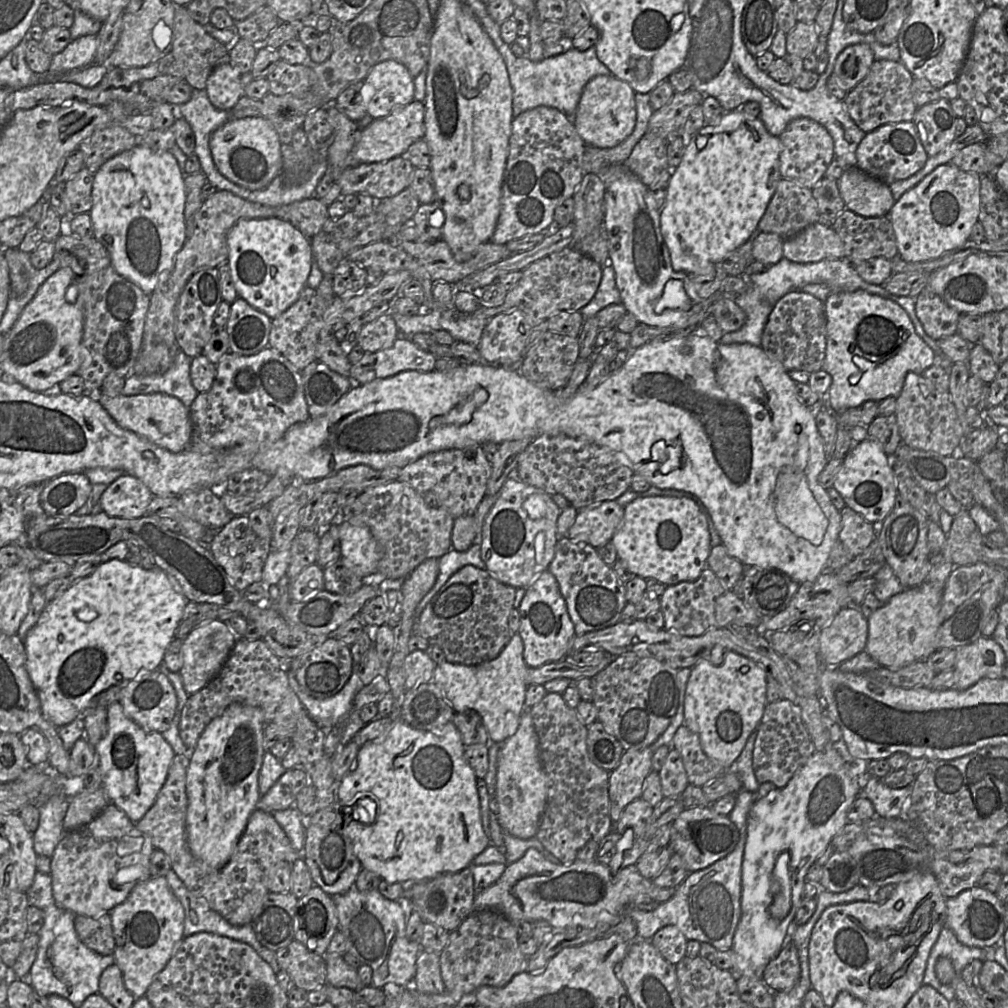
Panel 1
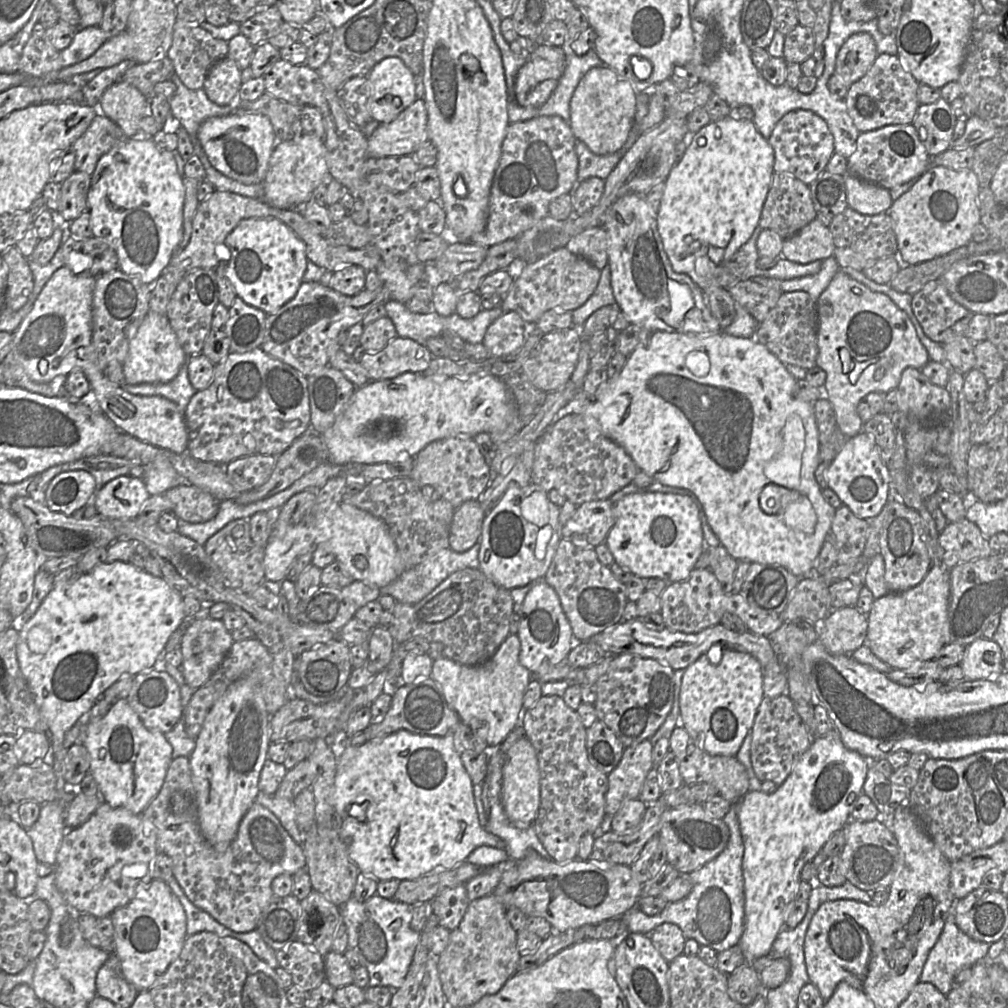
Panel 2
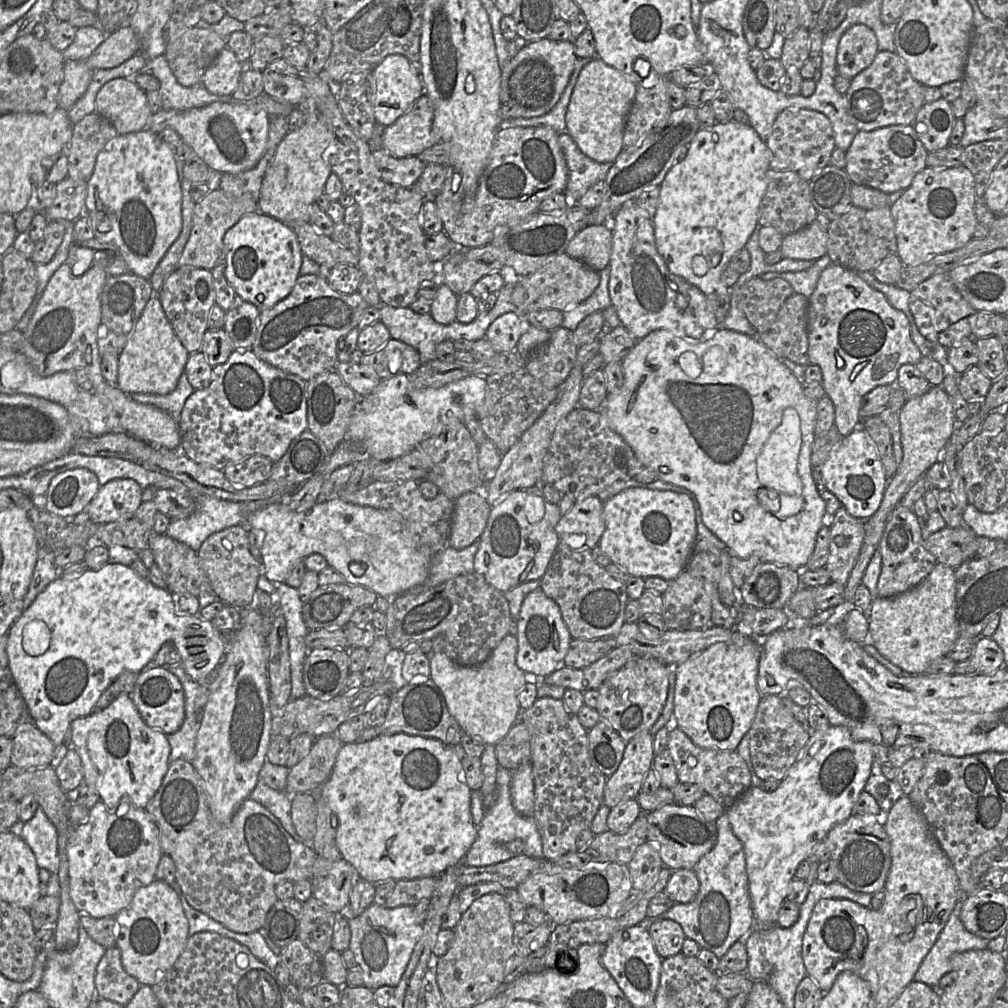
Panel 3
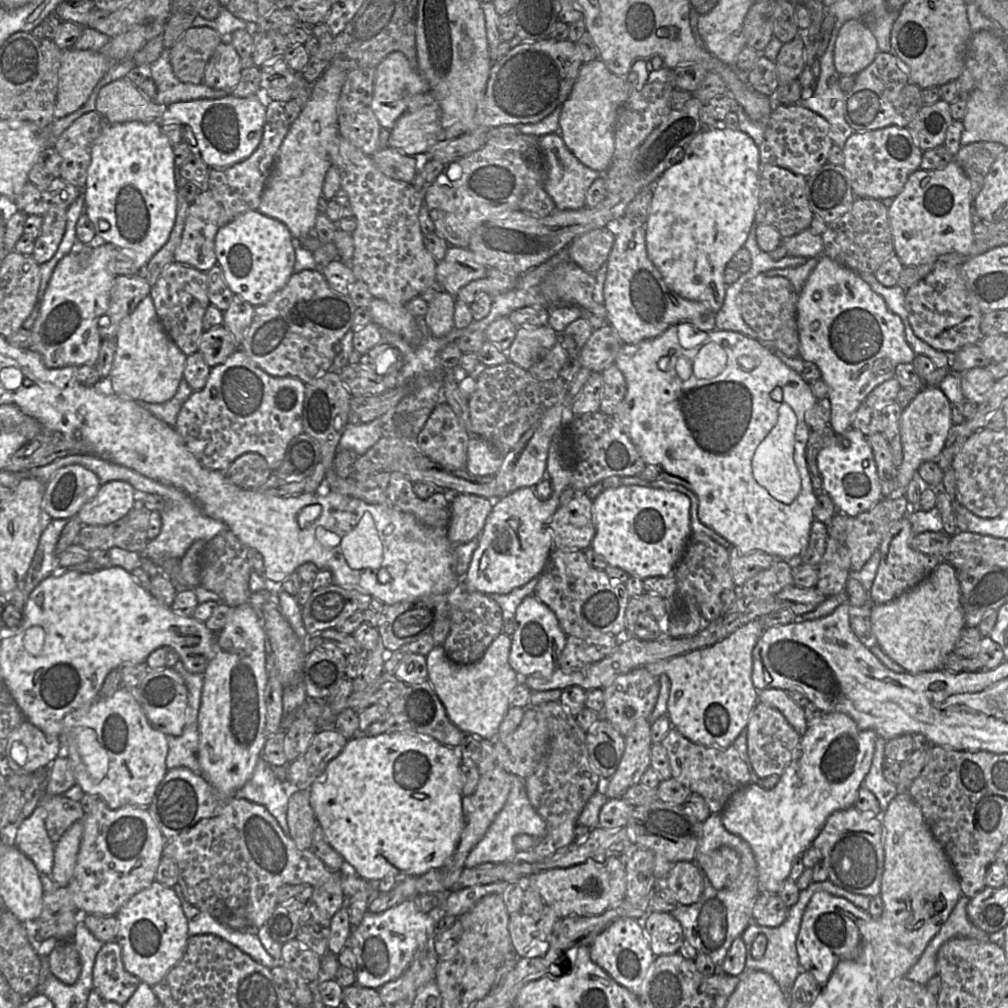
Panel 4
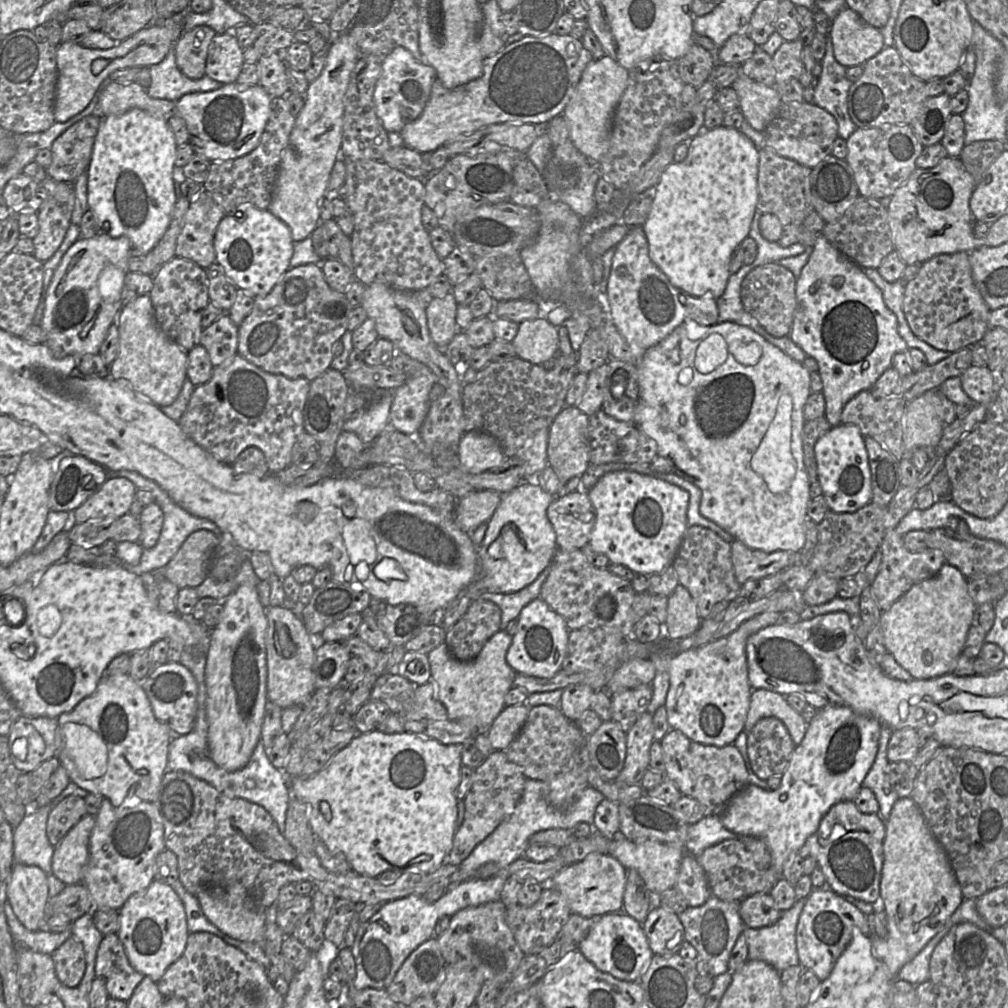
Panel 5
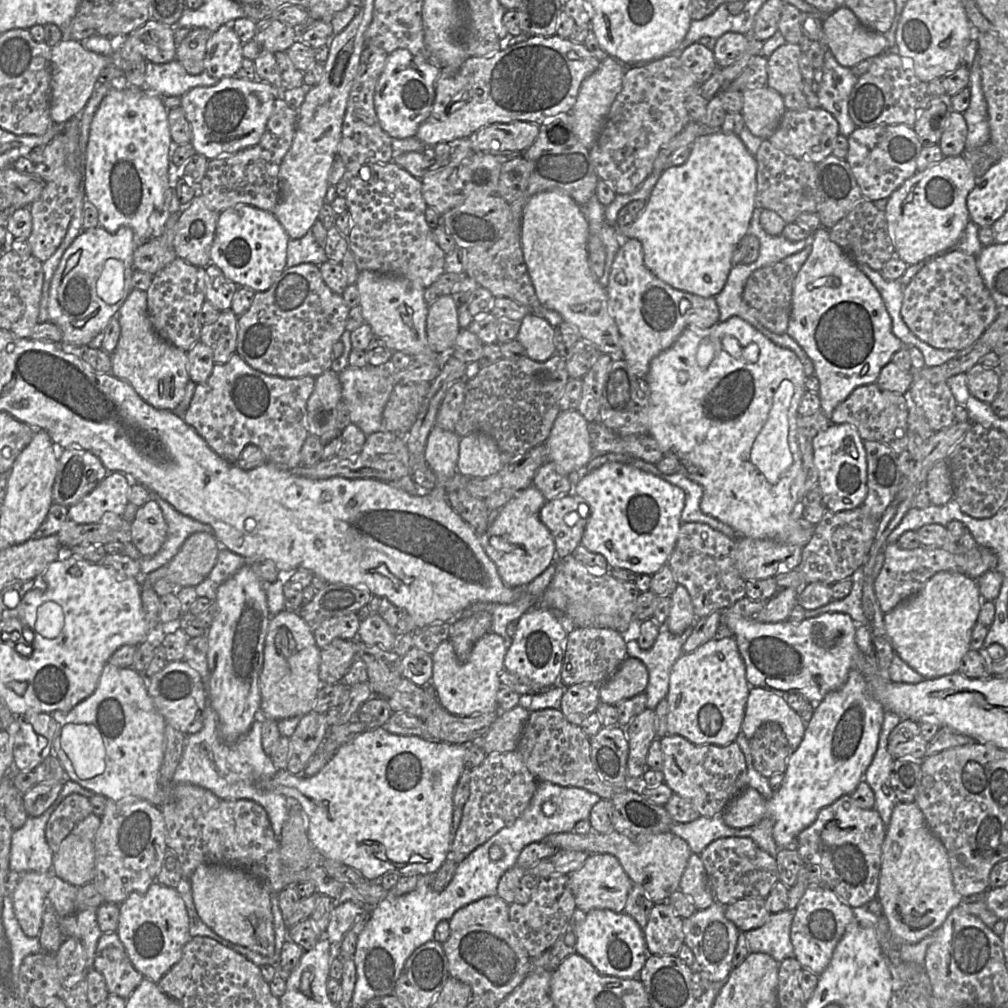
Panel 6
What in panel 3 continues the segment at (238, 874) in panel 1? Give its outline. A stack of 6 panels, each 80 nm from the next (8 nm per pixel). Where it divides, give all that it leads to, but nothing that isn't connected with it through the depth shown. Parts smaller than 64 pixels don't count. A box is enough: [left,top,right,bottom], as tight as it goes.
[146,760,318,933]

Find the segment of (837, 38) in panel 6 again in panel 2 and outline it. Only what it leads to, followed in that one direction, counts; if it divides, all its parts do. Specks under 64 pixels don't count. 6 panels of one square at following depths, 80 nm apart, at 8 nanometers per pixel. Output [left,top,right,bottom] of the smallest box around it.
[835,32,877,85]

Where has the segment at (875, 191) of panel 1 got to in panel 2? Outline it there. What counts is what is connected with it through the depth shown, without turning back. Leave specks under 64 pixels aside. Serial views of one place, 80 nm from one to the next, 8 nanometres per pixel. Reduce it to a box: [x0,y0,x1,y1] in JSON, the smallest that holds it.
[845,173,893,215]

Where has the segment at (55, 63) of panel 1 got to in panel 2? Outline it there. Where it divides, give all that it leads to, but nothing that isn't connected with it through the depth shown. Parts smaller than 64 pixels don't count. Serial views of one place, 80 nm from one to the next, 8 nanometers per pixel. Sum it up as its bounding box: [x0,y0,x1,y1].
[60,26,107,68]

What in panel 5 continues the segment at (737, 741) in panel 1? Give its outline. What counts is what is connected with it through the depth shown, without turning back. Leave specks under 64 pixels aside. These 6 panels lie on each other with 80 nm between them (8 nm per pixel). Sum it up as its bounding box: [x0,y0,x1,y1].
[665,611,781,746]

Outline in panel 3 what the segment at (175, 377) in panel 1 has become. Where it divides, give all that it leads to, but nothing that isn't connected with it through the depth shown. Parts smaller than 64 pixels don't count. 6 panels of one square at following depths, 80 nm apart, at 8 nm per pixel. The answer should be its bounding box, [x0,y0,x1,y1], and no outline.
[126,372,194,422]

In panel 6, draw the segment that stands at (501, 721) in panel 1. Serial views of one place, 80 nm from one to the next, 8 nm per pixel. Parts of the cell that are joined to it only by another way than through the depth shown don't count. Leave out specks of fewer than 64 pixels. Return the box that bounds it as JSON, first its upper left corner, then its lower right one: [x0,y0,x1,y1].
[431,632,507,716]

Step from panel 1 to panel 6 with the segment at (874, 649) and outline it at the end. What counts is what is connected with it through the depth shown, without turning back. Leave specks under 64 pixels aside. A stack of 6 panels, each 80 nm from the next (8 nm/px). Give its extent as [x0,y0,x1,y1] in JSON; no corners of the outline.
[884,571,983,679]

